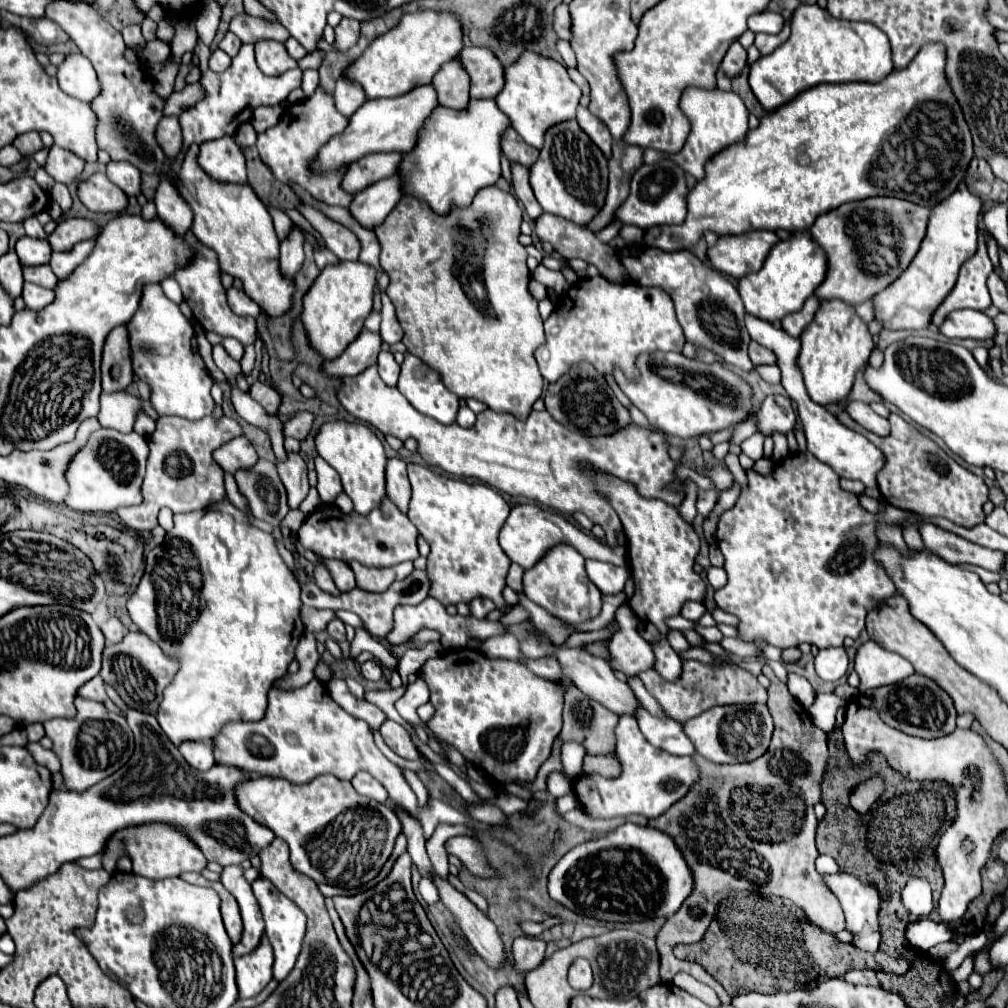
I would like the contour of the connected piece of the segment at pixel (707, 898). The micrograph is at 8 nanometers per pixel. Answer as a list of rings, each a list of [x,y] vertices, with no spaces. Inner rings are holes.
[[[764,666],[762,672],[770,678],[768,708],[774,718],[774,736],[768,752],[760,760],[744,764],[714,764],[694,754],[702,772],[700,782],[684,800],[650,820],[650,826],[662,828],[680,844],[696,880],[692,896],[688,896],[682,908],[658,932],[662,980],[672,982],[678,972],[688,972],[696,980],[712,986],[724,1004],[730,1004],[732,998],[722,984],[698,964],[678,960],[672,950],[676,944],[694,944],[704,938],[716,904],[730,890],[754,890],[788,898],[804,908],[812,924],[826,932],[836,934],[846,928],[836,894],[814,868],[814,860],[818,858],[814,844],[818,826],[814,804],[822,798],[820,784],[828,762],[826,732],[812,724],[808,712],[776,678],[770,666]],[[710,812],[714,814],[714,822],[710,822]]]

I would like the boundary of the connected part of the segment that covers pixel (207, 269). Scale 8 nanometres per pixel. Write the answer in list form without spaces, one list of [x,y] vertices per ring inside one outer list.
[[[200,244],[200,256],[196,256],[196,260],[192,264],[188,264],[186,268],[180,268],[180,272],[176,272],[174,278],[180,284],[184,300],[192,308],[194,318],[200,322],[200,326],[204,330],[216,332],[220,336],[238,338],[244,346],[254,344],[254,340],[256,340],[256,320],[250,318],[250,316],[236,316],[228,308],[226,290],[220,284],[220,266],[218,266],[218,260],[216,260],[216,252],[212,252],[210,248]]]

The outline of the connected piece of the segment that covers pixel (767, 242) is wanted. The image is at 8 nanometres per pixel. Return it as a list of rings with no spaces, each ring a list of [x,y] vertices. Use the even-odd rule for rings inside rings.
[[[752,230],[744,234],[720,236],[714,246],[706,250],[710,264],[724,276],[742,278],[750,272],[758,272],[778,242],[778,236],[770,230]]]

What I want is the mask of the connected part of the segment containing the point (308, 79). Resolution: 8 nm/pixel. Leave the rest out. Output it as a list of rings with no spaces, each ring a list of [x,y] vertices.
[[[304,70],[302,78],[302,90],[306,96],[312,96],[312,92],[318,88],[318,72],[316,70]]]

